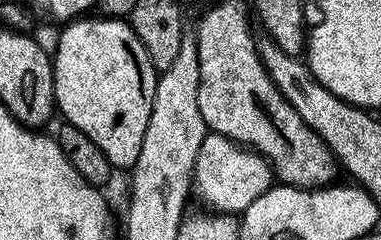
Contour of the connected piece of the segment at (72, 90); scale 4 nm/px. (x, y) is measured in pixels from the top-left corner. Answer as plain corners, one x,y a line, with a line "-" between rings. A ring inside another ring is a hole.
77,18
63,29
60,41
56,44
56,52
52,56
52,77
56,91
56,106
67,123
78,126
98,146
102,146
102,154
117,169
131,169
138,158
138,150
142,146
142,138
146,134
146,122
150,122
150,110
154,102
156,77
150,58
142,46
142,42
134,34
131,23
123,19

